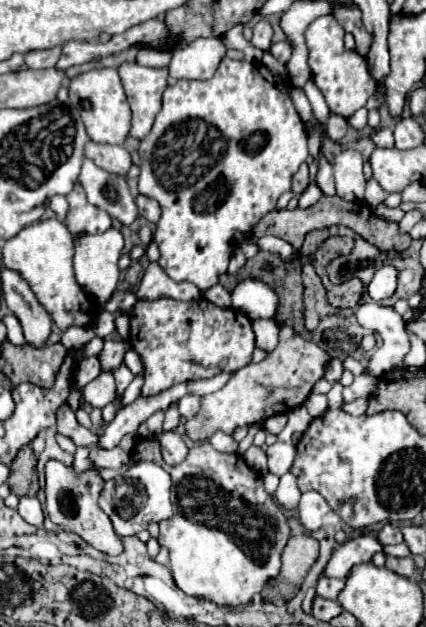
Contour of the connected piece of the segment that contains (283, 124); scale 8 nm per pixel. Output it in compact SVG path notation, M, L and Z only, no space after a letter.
M224 57L212 79L208 79L208 81L180 79L180 81L176 81L176 85L166 87L164 97L162 97L162 109L156 115L154 127L140 141L140 177L138 177L138 191L142 195L146 195L146 197L156 199L160 203L160 209L162 209L162 215L160 215L160 219L156 223L156 233L154 233L154 241L158 243L158 249L160 249L160 259L158 259L160 267L174 281L184 281L186 279L186 281L194 283L200 289L202 297L204 297L206 291L218 283L218 277L222 273L226 273L228 261L230 261L232 253L236 251L236 247L250 235L252 227L268 211L272 211L276 207L278 197L284 191L290 189L292 175L306 161L306 157L308 157L308 133L306 133L306 127L304 127L304 123L302 123L300 115L296 113L294 103L290 99L290 83L288 83L288 79L284 79L284 77L272 73L270 69L266 69L266 65L262 65L262 63L254 65L254 63L248 63L248 61L234 61L234 59Z

